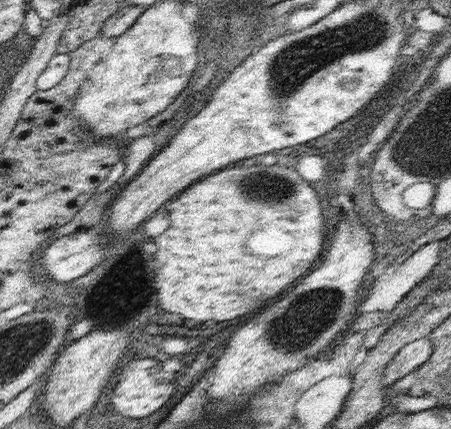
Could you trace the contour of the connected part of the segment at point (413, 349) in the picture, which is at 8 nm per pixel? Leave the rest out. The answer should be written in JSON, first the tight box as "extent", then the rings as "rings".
{"extent":[383,337,433,389],"rings":[[[423,337],[404,346],[384,371],[383,386],[390,389],[397,380],[419,369],[433,353],[431,338]]]}

